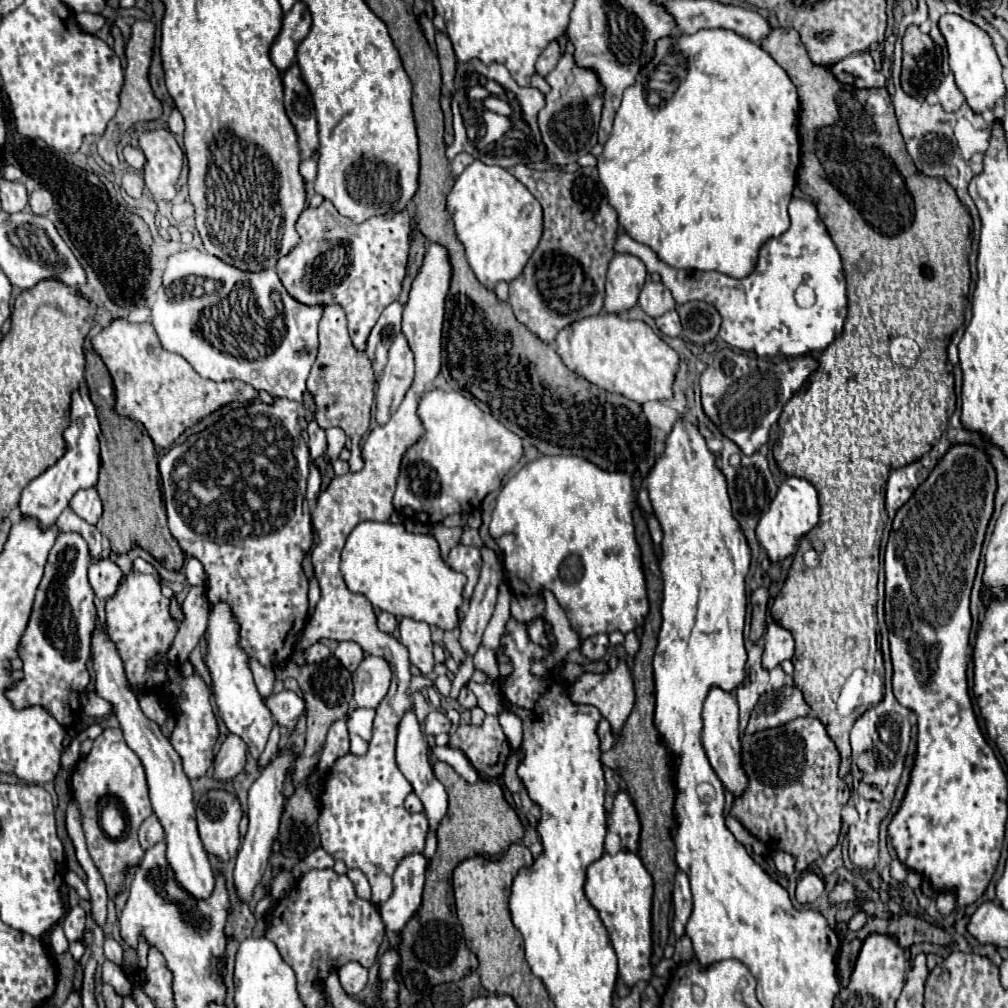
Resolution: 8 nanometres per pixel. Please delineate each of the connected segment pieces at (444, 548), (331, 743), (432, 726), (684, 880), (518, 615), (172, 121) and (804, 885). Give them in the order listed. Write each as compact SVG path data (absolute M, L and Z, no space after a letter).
M440 522L440 524L434 524L434 526L430 528L430 534L432 534L432 536L436 538L436 542L440 544L440 554L442 554L442 558L446 560L450 548L454 548L454 546L458 544L460 534L462 534L462 528L448 528L448 526L444 526L444 524Z
M340 720L340 722L332 724L332 728L328 732L328 740L326 740L326 746L324 746L322 760L318 764L318 772L322 772L322 774L330 772L334 768L336 760L346 756L348 748L350 748L348 726L346 726L346 720Z
M432 710L428 716L426 716L426 720L424 720L424 732L426 734L432 734L432 736L436 736L436 734L440 734L440 732L448 732L450 730L450 720L446 718L446 714L442 714L442 712L438 712L438 710Z
M684 872L676 874L674 890L672 890L672 907L674 911L671 930L676 934L676 938L680 938L684 934L684 926L686 926L690 912L692 912L692 894L690 894L688 876Z
M541 594L526 597L515 596L510 604L511 616L518 622L527 622L544 613L545 600Z
M176 108L170 112L168 126L170 126L170 132L172 134L182 134L184 132L184 120L182 120L182 114Z
M804 872L796 886L796 900L800 904L814 902L824 892L824 880L814 872Z

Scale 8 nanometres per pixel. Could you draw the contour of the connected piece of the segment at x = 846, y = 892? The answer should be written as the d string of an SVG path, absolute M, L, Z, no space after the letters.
M848 882L836 884L834 890L830 892L830 900L832 900L834 904L838 904L838 902L848 902L848 900L852 900L852 898L856 898L856 890L854 890Z

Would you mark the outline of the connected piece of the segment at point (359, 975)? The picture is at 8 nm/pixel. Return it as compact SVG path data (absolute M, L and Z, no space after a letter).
M346 962L344 966L340 966L338 976L346 994L358 994L368 982L368 970L358 962Z

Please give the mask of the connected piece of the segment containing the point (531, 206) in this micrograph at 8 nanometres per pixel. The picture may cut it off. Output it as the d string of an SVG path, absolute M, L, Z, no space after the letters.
M474 160L456 178L456 184L454 184L454 188L448 196L448 212L454 220L456 234L458 234L460 242L466 248L466 258L468 258L474 274L488 288L494 288L498 280L506 280L506 282L514 280L522 272L524 264L528 262L528 256L534 252L534 248L536 248L536 244L542 236L542 208L540 208L540 202L506 168L488 166L480 160Z

